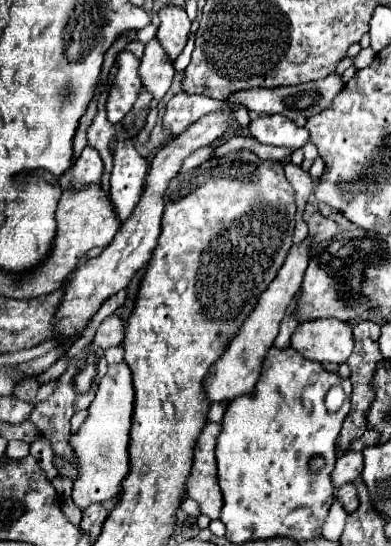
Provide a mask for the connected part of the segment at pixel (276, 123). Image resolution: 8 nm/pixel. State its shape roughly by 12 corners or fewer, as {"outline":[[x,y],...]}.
{"outline":[[282,115],[248,125],[260,143],[298,149],[308,131]]}

